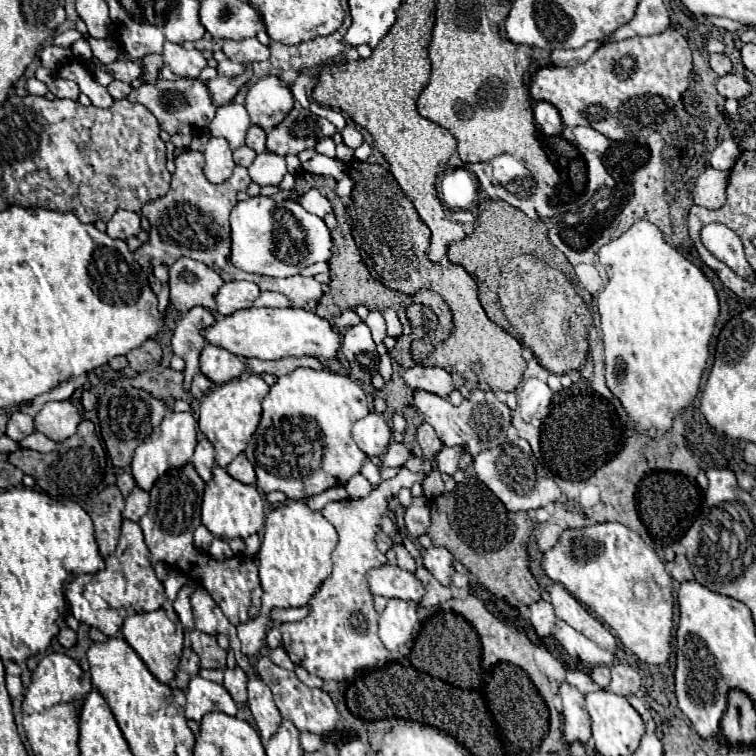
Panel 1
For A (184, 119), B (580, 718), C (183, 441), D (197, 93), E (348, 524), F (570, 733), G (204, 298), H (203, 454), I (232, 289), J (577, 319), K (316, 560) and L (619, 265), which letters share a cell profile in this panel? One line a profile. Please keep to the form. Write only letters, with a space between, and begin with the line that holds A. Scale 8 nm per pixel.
A D
B F
C
E
G
H
I
J
K
L

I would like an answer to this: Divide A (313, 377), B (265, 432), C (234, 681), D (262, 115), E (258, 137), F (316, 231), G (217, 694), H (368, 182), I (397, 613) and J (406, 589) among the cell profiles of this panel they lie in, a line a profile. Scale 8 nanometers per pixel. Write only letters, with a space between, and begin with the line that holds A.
A B
C
D
E
F
G
H
I
J

